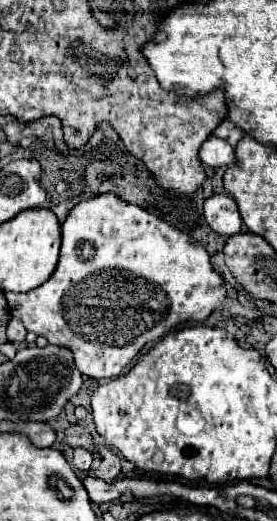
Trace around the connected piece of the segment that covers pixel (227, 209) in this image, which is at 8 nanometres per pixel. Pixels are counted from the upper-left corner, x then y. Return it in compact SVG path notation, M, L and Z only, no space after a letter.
M211 195L209 199L205 199L203 205L205 211L205 219L209 223L209 227L223 235L223 237L231 237L235 233L241 231L241 215L237 211L237 203L233 201L233 197L229 195Z

